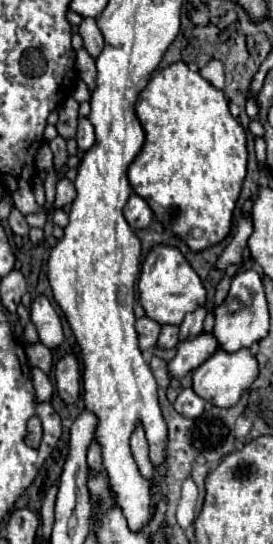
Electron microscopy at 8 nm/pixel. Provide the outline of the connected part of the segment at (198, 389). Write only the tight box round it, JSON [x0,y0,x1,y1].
[193,349,257,409]

